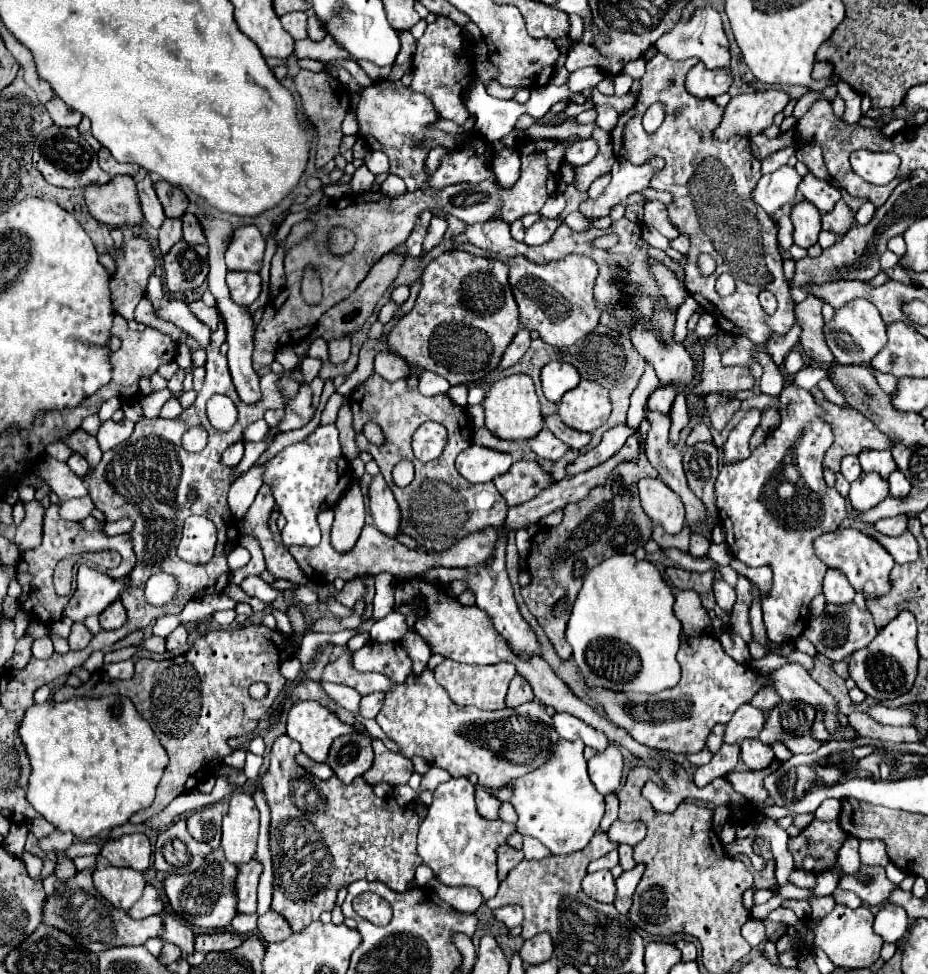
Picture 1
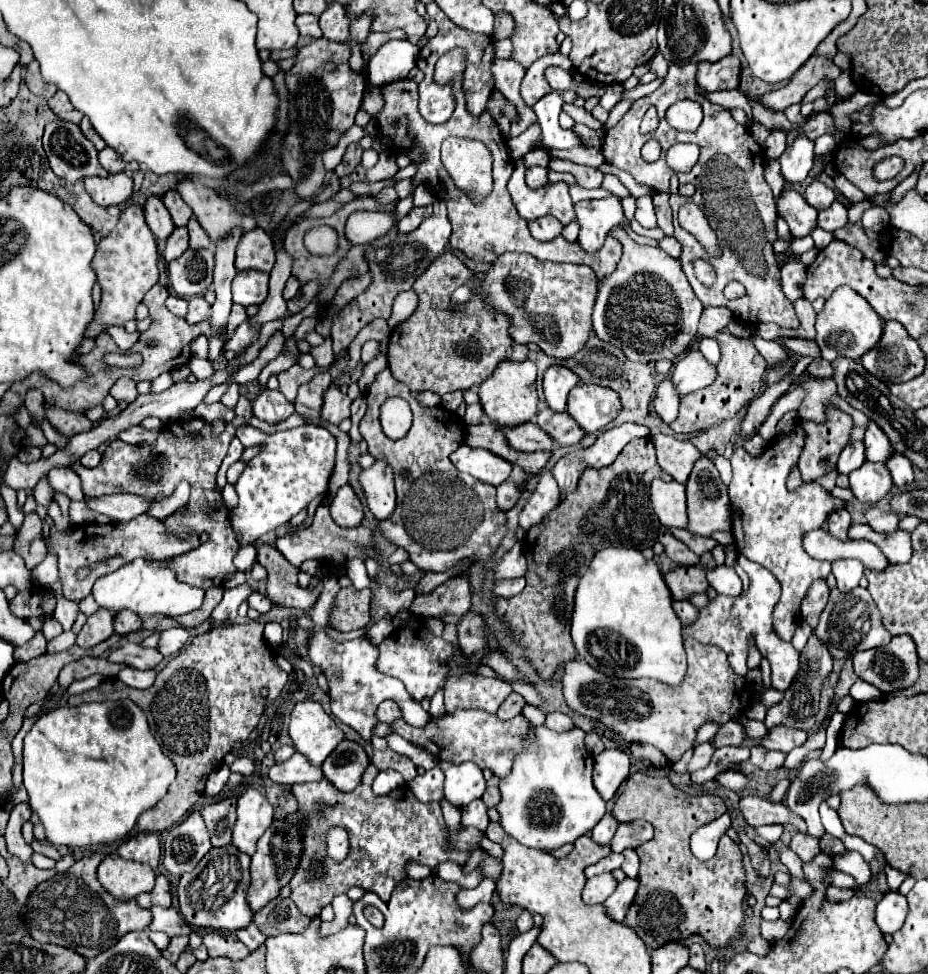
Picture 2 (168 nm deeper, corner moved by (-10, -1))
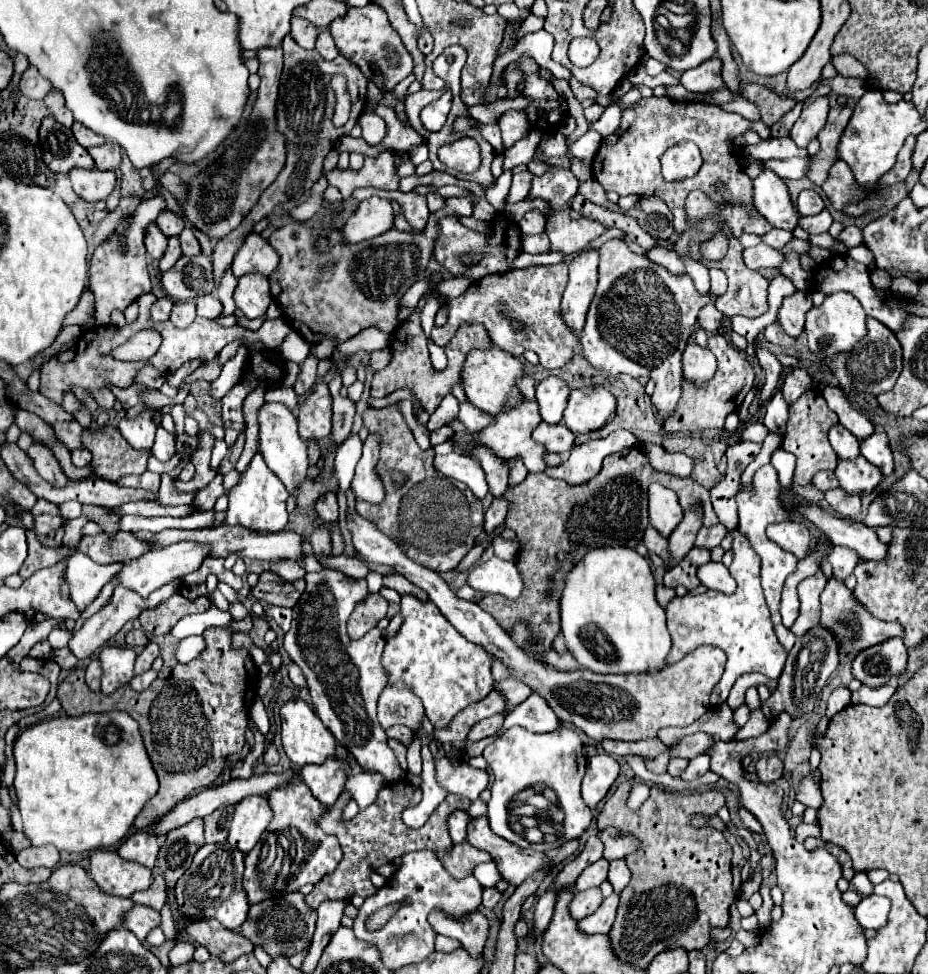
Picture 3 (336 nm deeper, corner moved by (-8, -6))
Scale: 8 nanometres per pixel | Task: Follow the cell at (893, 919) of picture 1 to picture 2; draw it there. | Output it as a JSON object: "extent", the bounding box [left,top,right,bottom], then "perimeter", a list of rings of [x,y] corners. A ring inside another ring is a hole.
{"extent":[877,891,909,935],"perimeter":[[[891,891],[877,903],[877,925],[883,933],[893,935],[903,927],[907,913],[909,913],[907,899],[901,893]]]}

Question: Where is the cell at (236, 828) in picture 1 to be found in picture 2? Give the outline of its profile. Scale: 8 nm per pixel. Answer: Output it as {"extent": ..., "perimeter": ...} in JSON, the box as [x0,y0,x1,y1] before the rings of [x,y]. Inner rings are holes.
{"extent":[233,787,273,853],"perimeter":[[[249,787],[241,797],[237,805],[237,823],[233,827],[233,845],[247,853],[255,853],[257,839],[271,827],[273,823],[273,807],[267,801],[267,797]]]}

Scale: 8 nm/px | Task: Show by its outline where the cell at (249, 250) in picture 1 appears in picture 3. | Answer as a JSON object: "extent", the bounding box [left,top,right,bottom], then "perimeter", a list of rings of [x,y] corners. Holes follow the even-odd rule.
{"extent":[233,232,279,278],"perimeter":[[[251,232],[245,238],[243,248],[239,248],[239,252],[235,254],[233,274],[235,278],[241,278],[249,272],[259,272],[263,276],[269,276],[277,268],[277,264],[279,264],[279,252],[259,234]]]}

